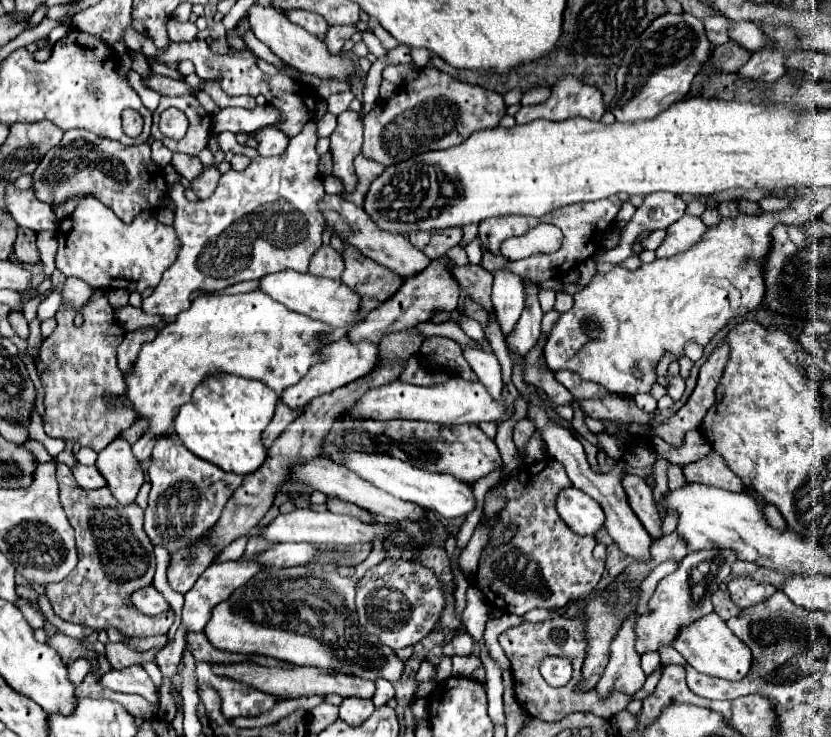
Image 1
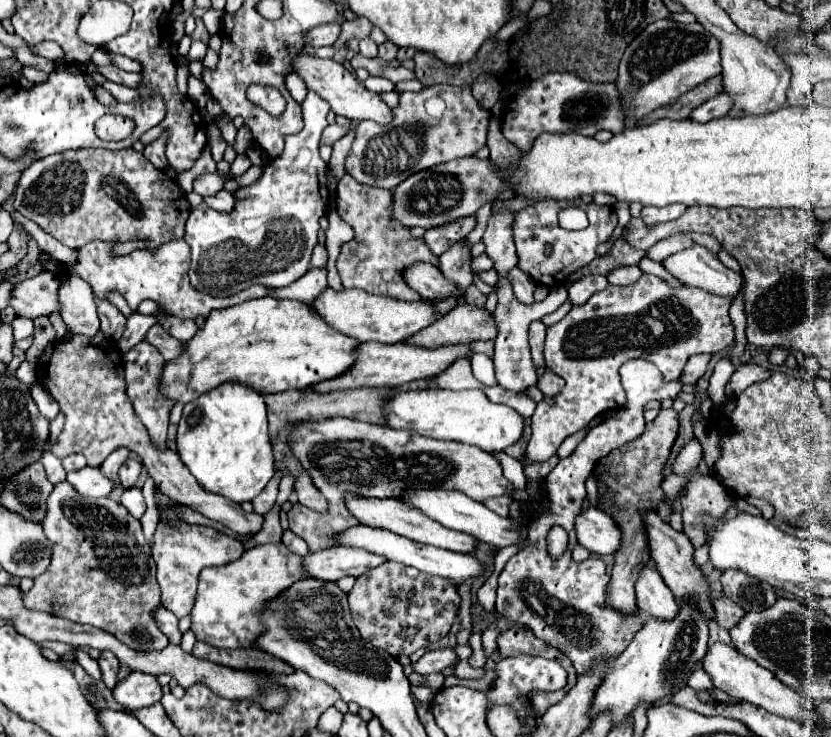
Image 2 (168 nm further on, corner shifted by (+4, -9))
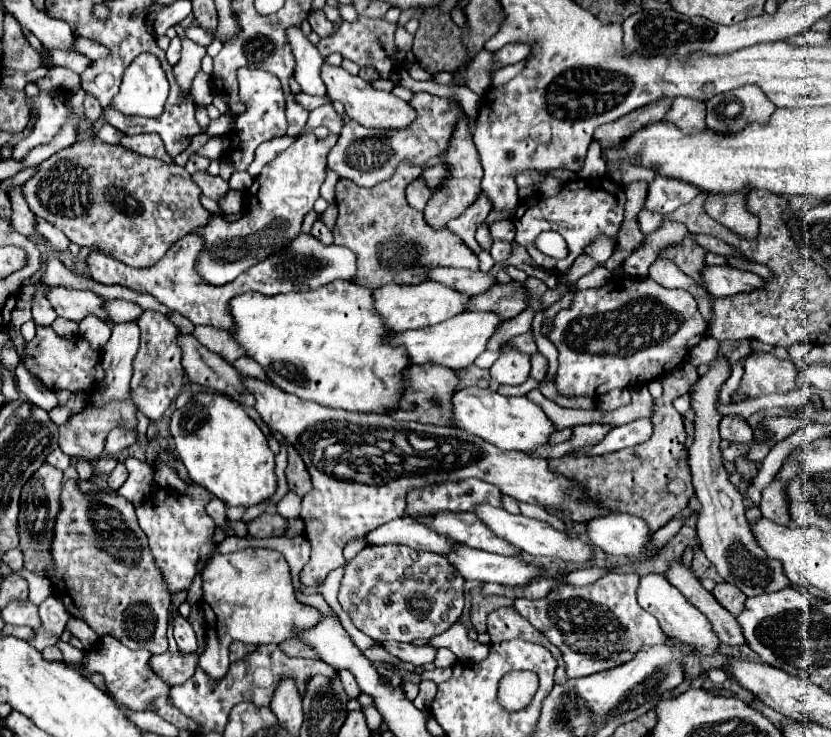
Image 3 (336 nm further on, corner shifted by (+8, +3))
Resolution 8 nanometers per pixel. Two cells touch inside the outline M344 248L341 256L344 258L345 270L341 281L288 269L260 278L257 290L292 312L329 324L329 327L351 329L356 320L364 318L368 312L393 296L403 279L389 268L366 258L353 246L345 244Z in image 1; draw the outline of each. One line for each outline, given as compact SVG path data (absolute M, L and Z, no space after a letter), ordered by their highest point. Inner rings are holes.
M344 245L345 270L341 281L360 298L355 309L356 320L393 296L402 285L403 279L396 272L366 258L353 246Z
M288 269L260 278L257 290L283 304L288 310L329 324L329 327L351 329L356 322L355 309L359 306L360 298L342 281Z

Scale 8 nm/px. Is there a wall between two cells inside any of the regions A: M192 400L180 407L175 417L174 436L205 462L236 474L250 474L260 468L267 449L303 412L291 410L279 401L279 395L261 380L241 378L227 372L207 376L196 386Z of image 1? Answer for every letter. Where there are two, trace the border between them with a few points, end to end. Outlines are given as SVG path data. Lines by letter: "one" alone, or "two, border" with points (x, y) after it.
A: two, border (278, 400), (266, 427), (260, 435), (261, 444), (266, 449)

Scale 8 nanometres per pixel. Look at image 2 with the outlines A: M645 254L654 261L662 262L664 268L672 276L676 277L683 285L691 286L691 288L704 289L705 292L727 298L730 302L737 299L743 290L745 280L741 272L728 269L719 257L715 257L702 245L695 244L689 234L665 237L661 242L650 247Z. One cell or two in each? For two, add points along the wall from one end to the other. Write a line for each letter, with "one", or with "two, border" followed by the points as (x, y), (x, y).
A: two, border (695, 244), (679, 250), (660, 261)

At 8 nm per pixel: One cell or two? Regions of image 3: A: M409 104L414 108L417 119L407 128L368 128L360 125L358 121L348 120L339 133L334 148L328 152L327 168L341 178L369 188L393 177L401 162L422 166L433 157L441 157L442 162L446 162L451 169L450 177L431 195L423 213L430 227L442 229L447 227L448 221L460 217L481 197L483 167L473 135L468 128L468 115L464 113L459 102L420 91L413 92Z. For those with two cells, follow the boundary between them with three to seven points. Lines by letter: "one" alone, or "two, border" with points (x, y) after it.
A: two, border (466, 120), (461, 119), (455, 125), (447, 148), (440, 156)

